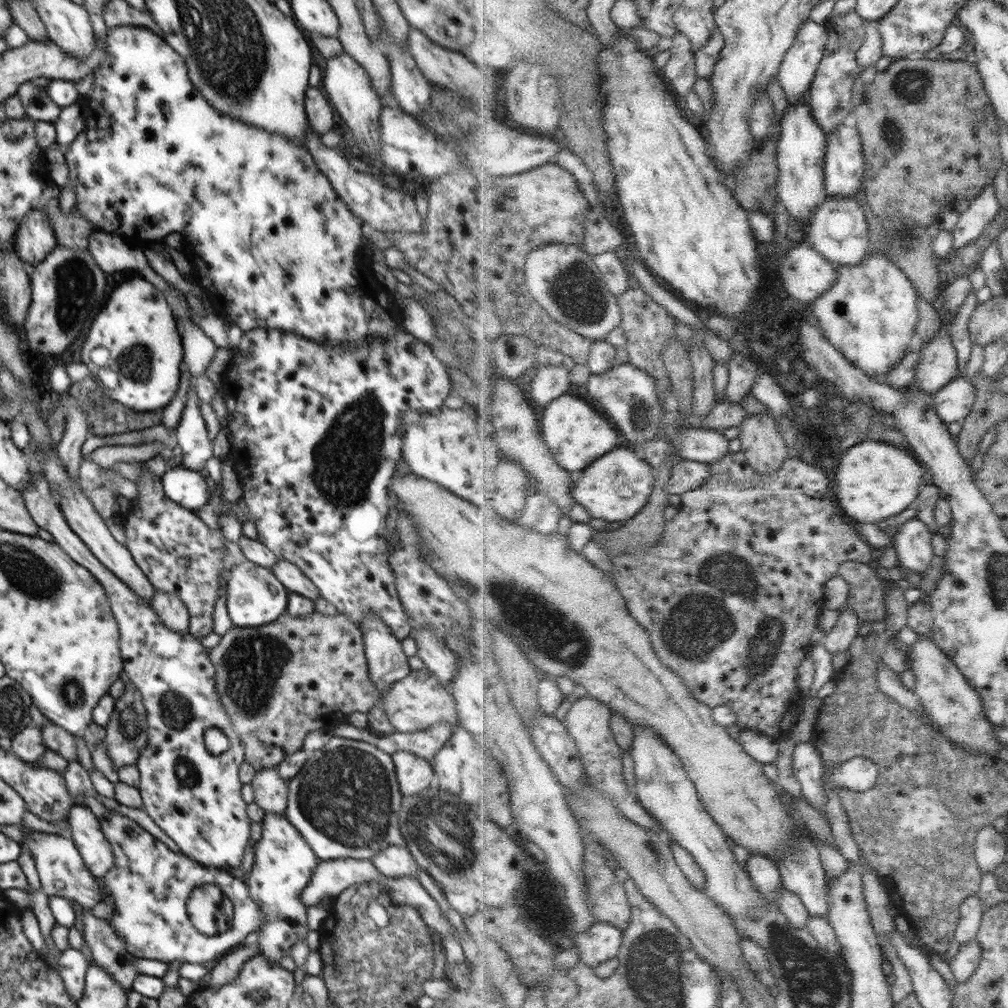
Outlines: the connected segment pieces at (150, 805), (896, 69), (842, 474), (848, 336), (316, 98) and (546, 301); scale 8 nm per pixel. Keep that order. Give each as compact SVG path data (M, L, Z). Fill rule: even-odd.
M43 473L40 475L34 475L33 480L31 482L27 482L25 484L25 488L23 488L22 496L25 500L26 508L30 513L30 516L34 519L35 524L39 527L39 529L46 530L46 532L50 532L52 534L52 538L54 538L54 543L58 544L59 547L74 561L78 564L87 568L97 579L98 582L101 582L101 585L104 587L108 602L110 603L111 610L113 611L114 618L119 626L119 649L121 650L121 657L124 659L123 661L123 669L128 673L128 678L130 678L133 685L140 691L142 695L142 700L147 712L147 743L146 746L141 750L139 759L137 760L136 768L139 770L141 774L141 781L139 782L139 787L137 788L140 791L141 797L143 798L144 810L149 814L150 818L154 820L154 822L170 837L176 844L180 847L180 850L185 855L188 855L189 858L193 858L195 861L202 863L203 865L209 867L221 867L226 868L227 866L231 866L236 868L240 866L242 862L242 858L244 858L245 854L249 853L250 850L247 847L248 840L251 838L251 823L249 817L246 814L246 802L241 797L241 788L243 783L238 779L238 767L245 760L245 748L239 734L234 730L232 721L229 719L229 715L226 714L224 707L222 706L221 699L219 698L219 694L217 693L217 683L215 682L215 666L209 659L209 651L205 648L201 641L189 633L180 634L178 632L174 632L170 630L169 627L164 626L164 623L161 621L159 616L154 612L154 609L151 607L148 602L144 602L139 596L125 583L122 582L122 579L118 578L112 571L108 570L93 554L89 551L89 548L70 530L70 526L68 526L66 519L64 518L63 512L60 510L58 503L55 501L55 498L51 495L51 490L49 486L49 482L44 478ZM210 727L217 727L218 730L221 730L228 738L229 738L229 747L227 751L222 752L220 755L214 755L210 753L206 746L204 745L204 732L208 730Z
M919 55L913 58L907 57L900 61L896 60L884 72L878 72L876 79L872 83L866 84L864 102L856 106L855 109L858 117L858 127L863 134L865 142L865 155L867 158L865 187L867 188L867 200L878 220L884 225L886 222L890 222L894 215L904 213L912 216L922 226L928 227L930 223L940 220L940 216L946 208L955 208L956 203L964 198L967 198L968 201L976 198L985 184L993 182L992 180L994 180L998 169L1003 164L999 125L996 121L997 114L986 92L984 82L971 59L957 59L955 61L944 59L941 61L924 59Z
M868 439L857 444L844 456L837 478L833 482L838 504L846 514L858 522L877 524L886 518L895 519L908 510L921 496L926 477L922 460L905 446L896 446Z
M875 252L861 265L841 267L836 286L809 307L820 318L820 324L834 346L837 346L838 350L841 350L856 366L877 378L878 382L883 382L907 357L907 350L912 348L918 338L916 333L920 322L918 297L919 290L909 274L906 274L894 260Z
M309 86L305 92L304 102L311 130L323 134L335 128L332 104L320 86Z
M552 243L536 247L527 260L527 283L536 300L541 302L558 322L577 330L586 337L596 341L604 340L612 330L621 326L623 310L619 297L610 290L595 255L590 254L583 244Z

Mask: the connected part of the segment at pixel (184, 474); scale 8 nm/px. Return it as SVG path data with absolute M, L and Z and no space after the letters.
M181 465L169 467L161 477L165 495L184 508L199 508L209 498L205 477Z

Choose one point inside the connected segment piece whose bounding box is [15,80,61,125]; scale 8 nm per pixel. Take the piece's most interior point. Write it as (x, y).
(38, 105)

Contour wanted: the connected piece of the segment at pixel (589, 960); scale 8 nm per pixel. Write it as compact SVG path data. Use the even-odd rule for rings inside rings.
M598 921L585 933L580 933L575 939L575 945L580 948L582 961L593 969L602 962L619 958L625 942L625 931L614 923Z

